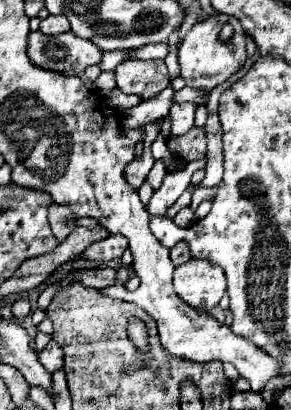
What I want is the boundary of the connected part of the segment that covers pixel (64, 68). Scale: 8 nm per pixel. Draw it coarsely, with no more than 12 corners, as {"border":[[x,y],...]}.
{"border":[[29,32],[29,60],[79,74],[101,62],[101,48],[73,32]]}

